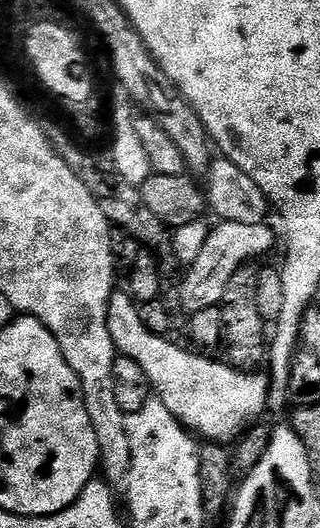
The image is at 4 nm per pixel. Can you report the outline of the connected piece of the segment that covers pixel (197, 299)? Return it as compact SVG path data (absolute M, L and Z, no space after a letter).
M224 221L211 228L208 239L204 243L204 251L200 251L200 255L196 255L194 262L185 270L186 278L182 281L182 305L186 308L187 314L200 311L204 307L221 306L224 287L228 287L228 279L232 279L232 275L236 275L236 271L240 271L242 265L257 262L257 257L264 256L273 247L274 233L268 226L269 224L266 223L257 225L256 223Z

